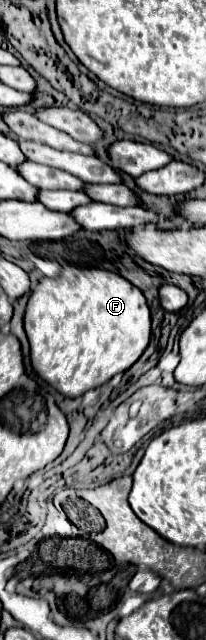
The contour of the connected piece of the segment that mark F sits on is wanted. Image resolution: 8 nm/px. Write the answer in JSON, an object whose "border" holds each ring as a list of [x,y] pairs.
{"border":[[[65,266],[59,276],[41,278],[31,292],[25,310],[25,332],[31,344],[31,366],[35,374],[63,396],[77,398],[87,390],[99,388],[115,374],[129,370],[139,360],[151,338],[151,314],[141,290],[119,274]]]}

